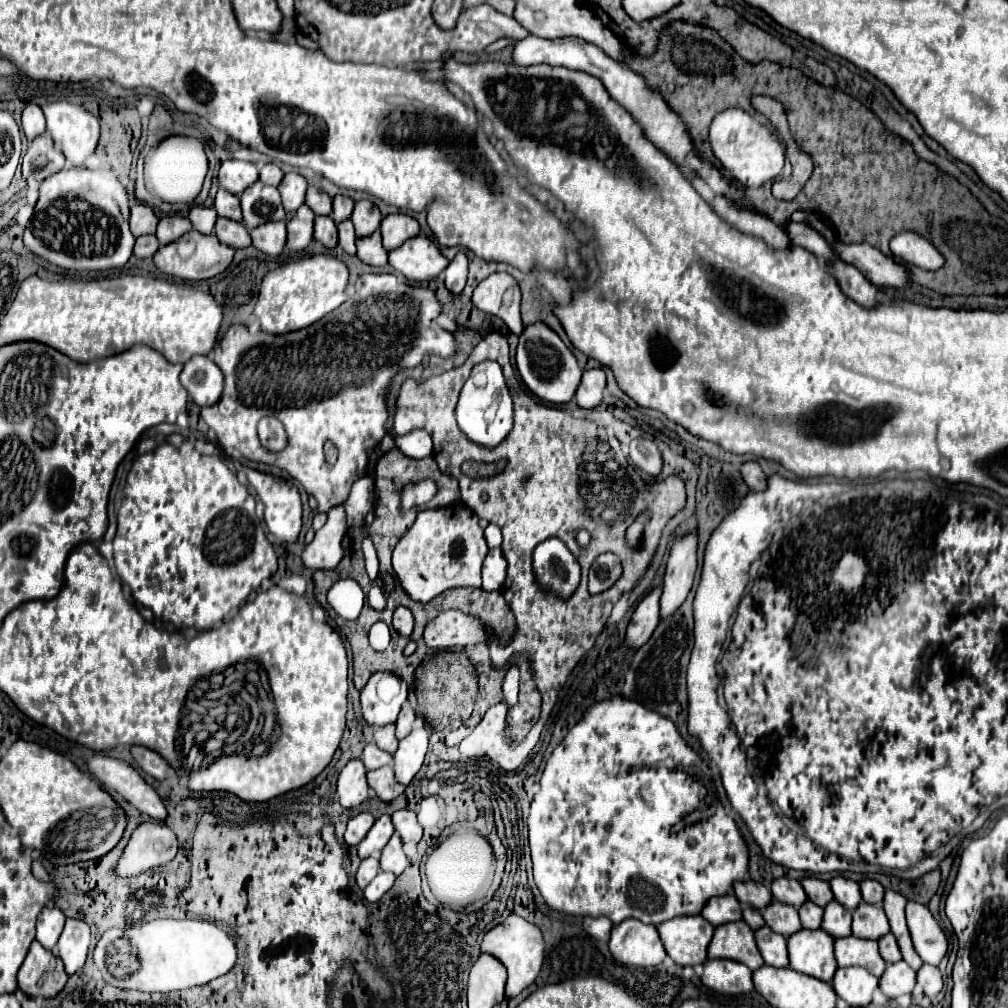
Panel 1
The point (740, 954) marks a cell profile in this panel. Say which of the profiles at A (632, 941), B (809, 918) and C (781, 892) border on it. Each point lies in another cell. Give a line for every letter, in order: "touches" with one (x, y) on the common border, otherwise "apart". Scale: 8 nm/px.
A: apart
B: apart
C: apart

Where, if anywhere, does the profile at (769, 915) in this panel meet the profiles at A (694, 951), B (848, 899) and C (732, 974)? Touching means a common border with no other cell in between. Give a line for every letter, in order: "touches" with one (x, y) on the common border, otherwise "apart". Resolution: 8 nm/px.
A: apart
B: apart
C: apart

